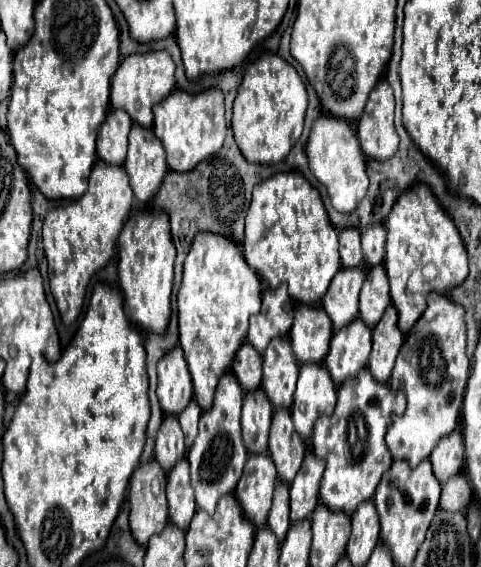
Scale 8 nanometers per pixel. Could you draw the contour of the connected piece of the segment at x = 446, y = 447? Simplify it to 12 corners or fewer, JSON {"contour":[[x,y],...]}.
{"contour":[[447,434],[429,456],[439,484],[465,464],[463,434]]}

